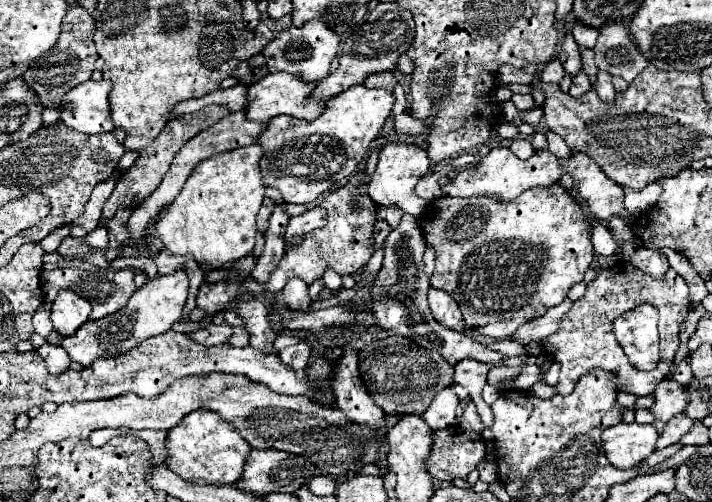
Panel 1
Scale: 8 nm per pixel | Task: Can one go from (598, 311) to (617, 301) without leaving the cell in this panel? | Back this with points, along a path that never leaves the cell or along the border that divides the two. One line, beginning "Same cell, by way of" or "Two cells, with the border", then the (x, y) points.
Same cell, by way of (608, 307)

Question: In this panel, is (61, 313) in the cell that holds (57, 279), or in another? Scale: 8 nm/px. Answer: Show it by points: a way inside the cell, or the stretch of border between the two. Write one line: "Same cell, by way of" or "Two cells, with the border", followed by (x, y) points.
Two cells, with the border (53, 303), (56, 296), (62, 290), (73, 290), (76, 294), (90, 302), (91, 312), (89, 321)

